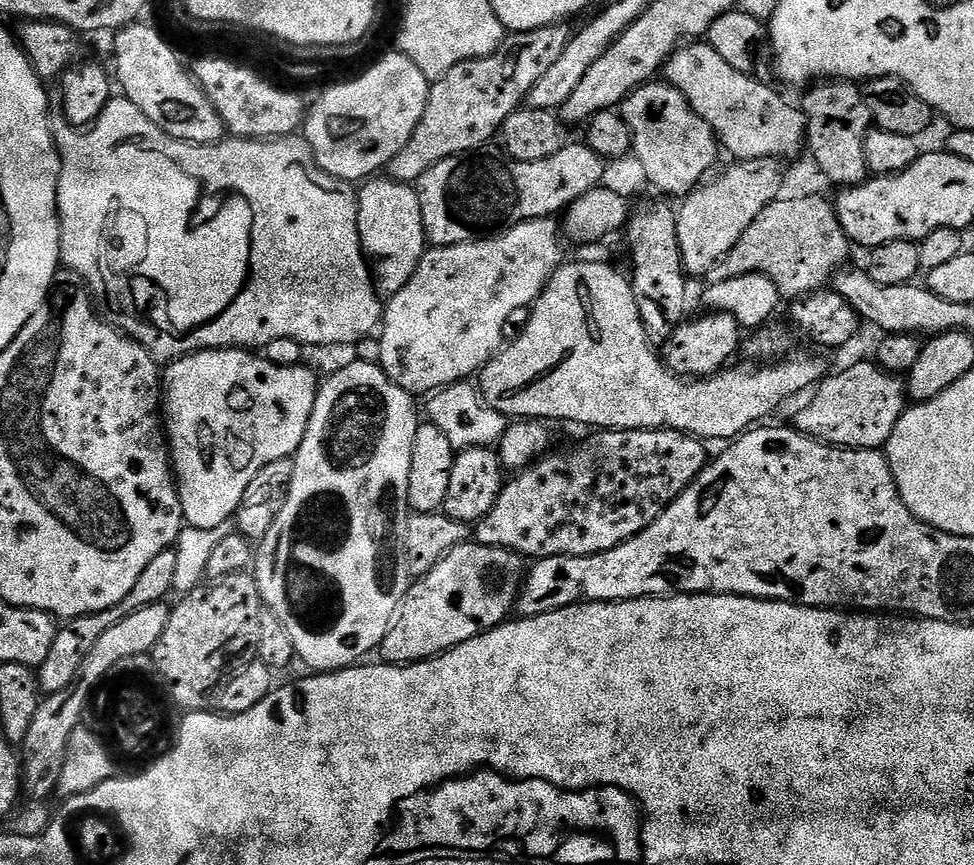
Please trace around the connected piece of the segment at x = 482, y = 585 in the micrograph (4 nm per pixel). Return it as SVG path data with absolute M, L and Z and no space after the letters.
M475 542L458 545L445 554L434 570L409 587L396 619L380 643L379 659L401 666L421 664L505 623L513 615L525 575L525 561L511 548Z

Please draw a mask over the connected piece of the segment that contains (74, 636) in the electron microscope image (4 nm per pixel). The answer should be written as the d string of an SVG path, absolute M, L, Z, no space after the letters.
M169 550L158 554L158 558L154 558L154 562L150 562L150 566L146 566L146 570L142 570L142 578L138 578L138 582L134 582L134 590L130 590L122 607L102 610L98 614L79 616L77 620L67 621L66 626L57 631L54 646L50 646L50 654L46 654L46 662L42 662L38 669L41 693L51 694L74 683L78 670L82 666L86 654L90 654L94 642L98 638L102 638L102 634L106 634L106 630L110 630L110 626L114 626L126 613L138 610L147 604L161 603L165 599L164 595L173 591L175 561L175 551Z

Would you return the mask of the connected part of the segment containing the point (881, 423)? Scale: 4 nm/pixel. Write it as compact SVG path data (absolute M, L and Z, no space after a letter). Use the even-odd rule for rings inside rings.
M852 364L833 376L821 379L820 393L801 410L794 421L795 427L805 436L815 436L823 444L838 448L870 448L880 450L887 445L890 434L894 434L894 426L898 426L898 418L906 410L906 384L899 375L885 372L879 364Z

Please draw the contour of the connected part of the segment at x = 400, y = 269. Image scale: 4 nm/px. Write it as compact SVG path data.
M391 178L380 179L369 179L359 189L356 198L358 234L360 249L364 251L377 289L381 293L391 294L405 288L414 270L418 270L426 251L426 237L419 191L412 184L401 184Z

